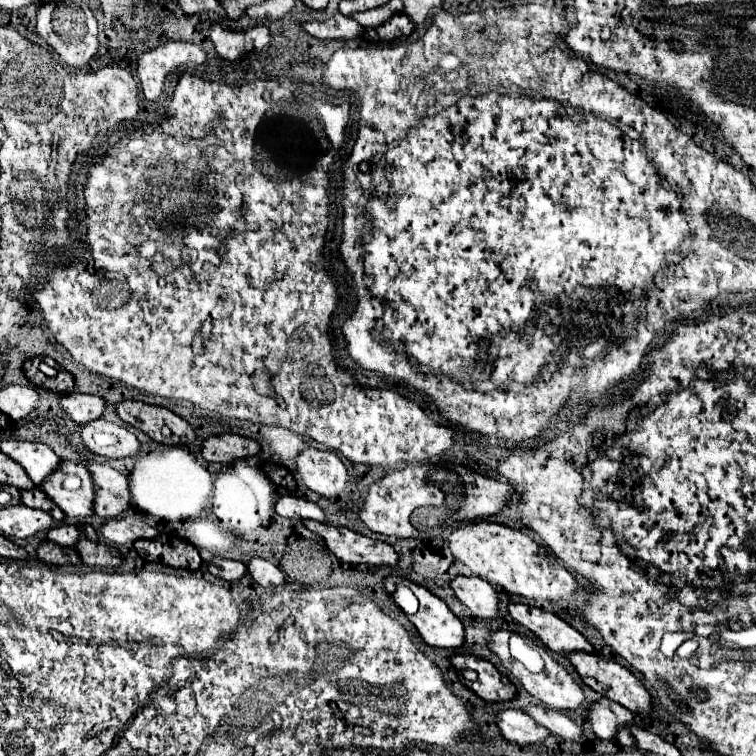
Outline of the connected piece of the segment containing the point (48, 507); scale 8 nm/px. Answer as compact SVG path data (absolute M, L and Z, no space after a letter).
M32 489L32 491L22 491L22 503L26 507L34 507L34 509L42 509L46 513L50 513L54 517L54 521L62 521L66 517L66 513L62 513L62 509L58 509L50 497L46 497L46 493L42 493L42 489Z

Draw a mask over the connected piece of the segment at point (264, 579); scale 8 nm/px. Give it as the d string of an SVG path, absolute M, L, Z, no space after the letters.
M252 559L248 563L248 573L262 587L278 587L278 585L284 585L286 583L286 577L280 571L280 567L276 567L270 561L264 561L264 559Z

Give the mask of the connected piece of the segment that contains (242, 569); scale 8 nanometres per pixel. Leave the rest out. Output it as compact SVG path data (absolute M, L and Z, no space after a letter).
M214 557L212 563L208 565L208 571L218 577L218 579L224 579L228 583L234 583L234 581L240 581L244 575L246 575L246 565L242 561L234 561L234 559L220 559L220 557Z

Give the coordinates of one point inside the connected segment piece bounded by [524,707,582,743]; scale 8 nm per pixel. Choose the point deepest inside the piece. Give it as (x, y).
(558, 724)

